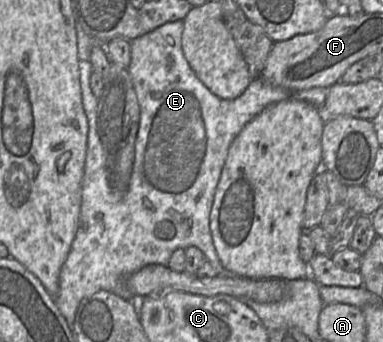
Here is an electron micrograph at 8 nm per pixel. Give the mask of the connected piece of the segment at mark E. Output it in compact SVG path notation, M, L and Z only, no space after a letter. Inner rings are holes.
M183 20L167 22L153 31L130 41L128 71L140 108L139 128L135 141L135 154L128 191L123 198L115 198L108 186L108 173L103 146L97 132L97 105L90 86L93 72L89 61L79 60L82 105L88 120L87 149L81 184L79 224L71 250L59 276L59 291L54 301L68 325L73 326L80 302L105 290L121 298L139 303L128 289L128 278L150 264L168 266L173 252L190 246L199 248L217 273L224 277L239 277L226 270L216 252L211 231L210 212L222 169L233 140L254 117L267 106L289 97L306 101L323 113L329 88L315 87L291 92L275 86L263 77L251 80L248 88L233 100L221 99L213 94L197 77L187 62L181 44Z

